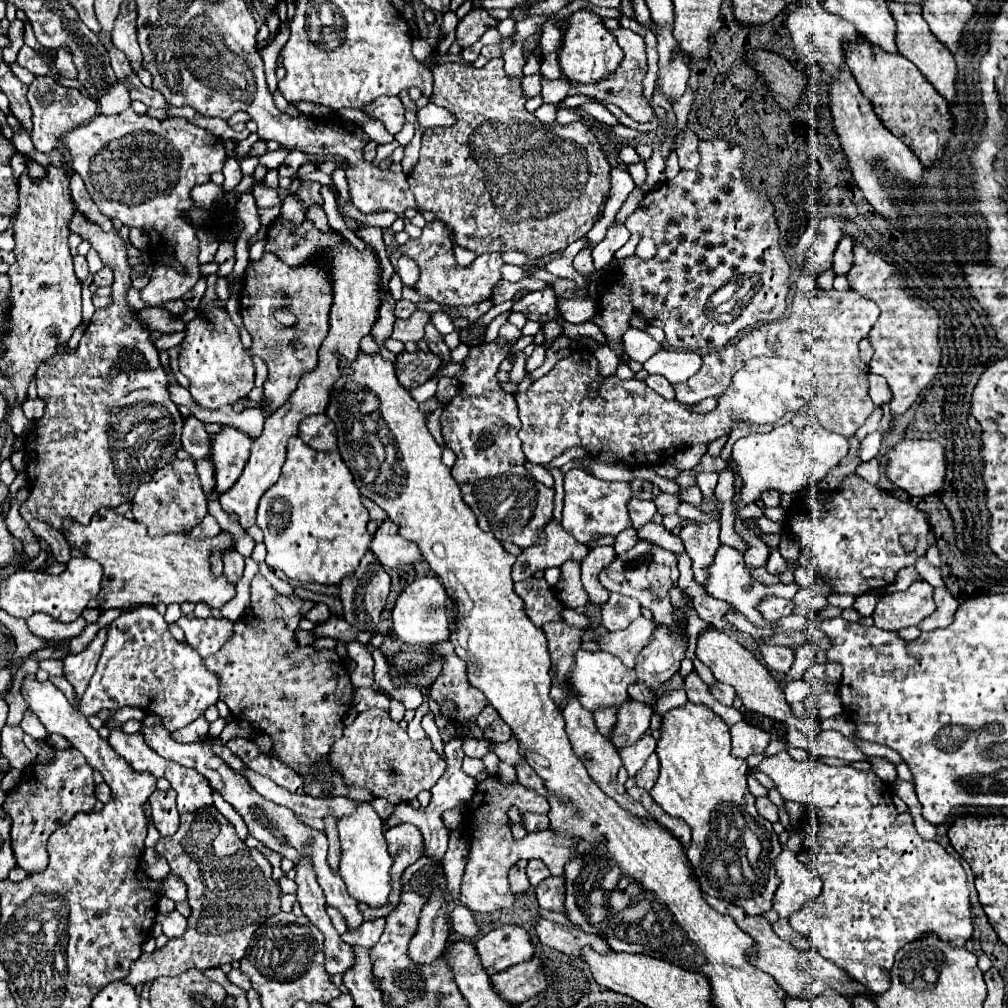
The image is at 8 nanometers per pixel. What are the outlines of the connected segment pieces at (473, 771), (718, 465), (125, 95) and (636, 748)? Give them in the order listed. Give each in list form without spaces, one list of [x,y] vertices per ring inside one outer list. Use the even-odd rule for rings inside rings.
[[[463,757],[463,771],[465,771],[467,775],[473,775],[473,777],[477,777],[477,775],[479,775],[483,769],[485,769],[485,765],[483,765],[483,761],[481,761],[481,759]]]
[[[708,452],[702,457],[702,460],[693,469],[697,472],[711,472],[719,473],[721,470],[728,468],[728,464],[722,458],[713,458]]]
[[[115,81],[109,87],[109,91],[99,99],[99,113],[105,113],[105,115],[113,115],[113,113],[125,111],[129,107],[131,107],[129,89],[121,81]]]
[[[643,735],[637,743],[617,749],[619,757],[623,761],[623,767],[627,769],[629,777],[635,777],[635,773],[645,765],[645,761],[653,753],[655,745],[657,745],[657,741],[651,735]]]

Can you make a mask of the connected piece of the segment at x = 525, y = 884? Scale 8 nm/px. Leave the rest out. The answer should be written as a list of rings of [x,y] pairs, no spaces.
[[[513,867],[509,871],[509,889],[511,889],[513,895],[521,895],[521,893],[525,893],[529,889],[529,881],[527,881],[527,875],[525,875],[523,869]]]

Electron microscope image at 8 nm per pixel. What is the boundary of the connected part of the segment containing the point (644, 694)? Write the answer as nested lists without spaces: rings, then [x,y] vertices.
[[[635,683],[635,685],[631,685],[631,687],[627,689],[627,693],[629,693],[629,697],[631,697],[631,699],[649,701],[651,705],[655,703],[655,697],[649,697],[649,691],[647,691],[647,689],[645,689],[645,685],[641,685],[641,683]]]

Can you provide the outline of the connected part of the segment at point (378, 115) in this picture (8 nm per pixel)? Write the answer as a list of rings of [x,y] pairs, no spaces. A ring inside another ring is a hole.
[[[397,96],[377,97],[373,103],[363,107],[363,113],[367,113],[373,119],[383,121],[391,133],[397,133],[405,123],[405,115],[403,115],[405,107]]]

